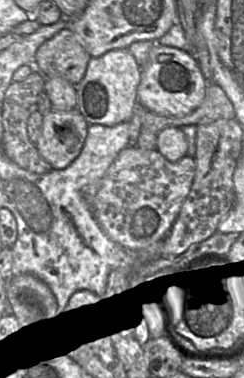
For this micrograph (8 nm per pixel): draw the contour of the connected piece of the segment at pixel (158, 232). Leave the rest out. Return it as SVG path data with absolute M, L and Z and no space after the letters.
M131 144L118 154L116 160L98 182L82 189L82 195L105 234L112 241L138 251L153 243L163 241L167 236L189 194L195 171L196 164L193 157L186 155L177 162L170 162L158 150L143 150Z

